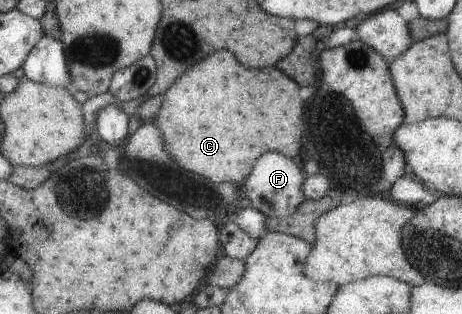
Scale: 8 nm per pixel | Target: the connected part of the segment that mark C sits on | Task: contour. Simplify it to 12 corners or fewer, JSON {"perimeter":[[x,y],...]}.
{"perimeter":[[210,53],[153,117],[170,157],[241,184],[293,157],[297,83]]}

